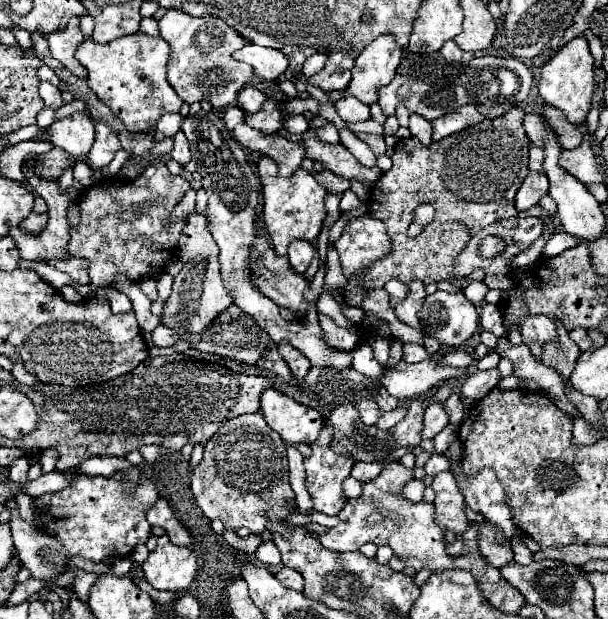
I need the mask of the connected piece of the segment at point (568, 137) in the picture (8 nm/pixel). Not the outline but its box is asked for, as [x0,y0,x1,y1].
[541,106,583,150]

